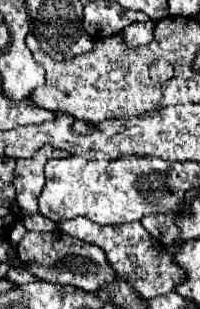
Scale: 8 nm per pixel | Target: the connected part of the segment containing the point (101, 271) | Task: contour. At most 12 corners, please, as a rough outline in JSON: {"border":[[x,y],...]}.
{"border":[[61,230],[27,232],[17,252],[39,280],[97,292],[115,280],[101,248]]}

